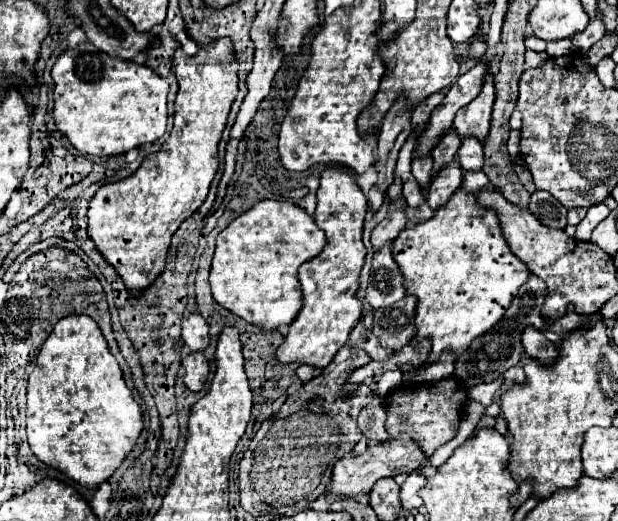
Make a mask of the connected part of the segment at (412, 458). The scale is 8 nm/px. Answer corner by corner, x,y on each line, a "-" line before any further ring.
399,435
389,439
387,443
379,443
375,447
369,447
363,455
359,457
345,457
335,463
333,467
333,481
331,481
331,491
339,493
345,499
353,499
361,493
369,493
371,487
387,475
399,475
399,473
411,473
419,465
427,463
427,455
419,449
419,445
413,441
411,435

